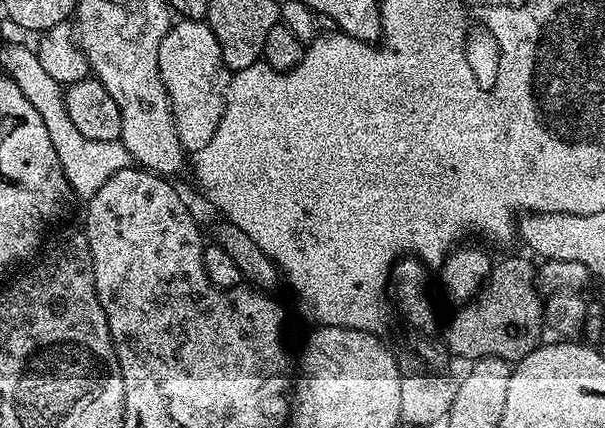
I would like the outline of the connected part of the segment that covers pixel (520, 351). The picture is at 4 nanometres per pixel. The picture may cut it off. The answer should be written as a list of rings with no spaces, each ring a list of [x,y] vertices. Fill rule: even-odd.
[[[503,258],[500,262],[498,259],[478,294],[456,309],[459,311],[452,316],[445,335],[446,344],[456,359],[503,358],[514,364],[540,345],[542,338],[539,337],[545,334],[544,299],[535,289],[536,263],[527,258]]]

